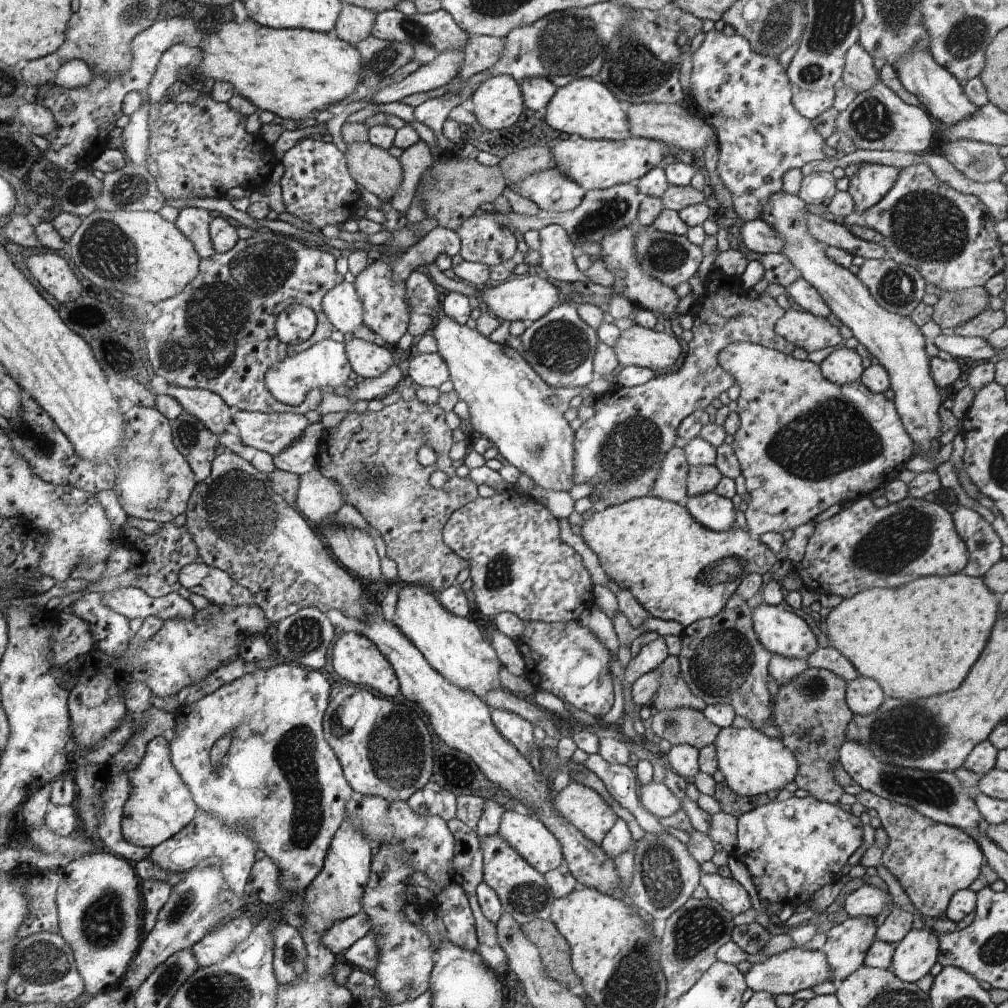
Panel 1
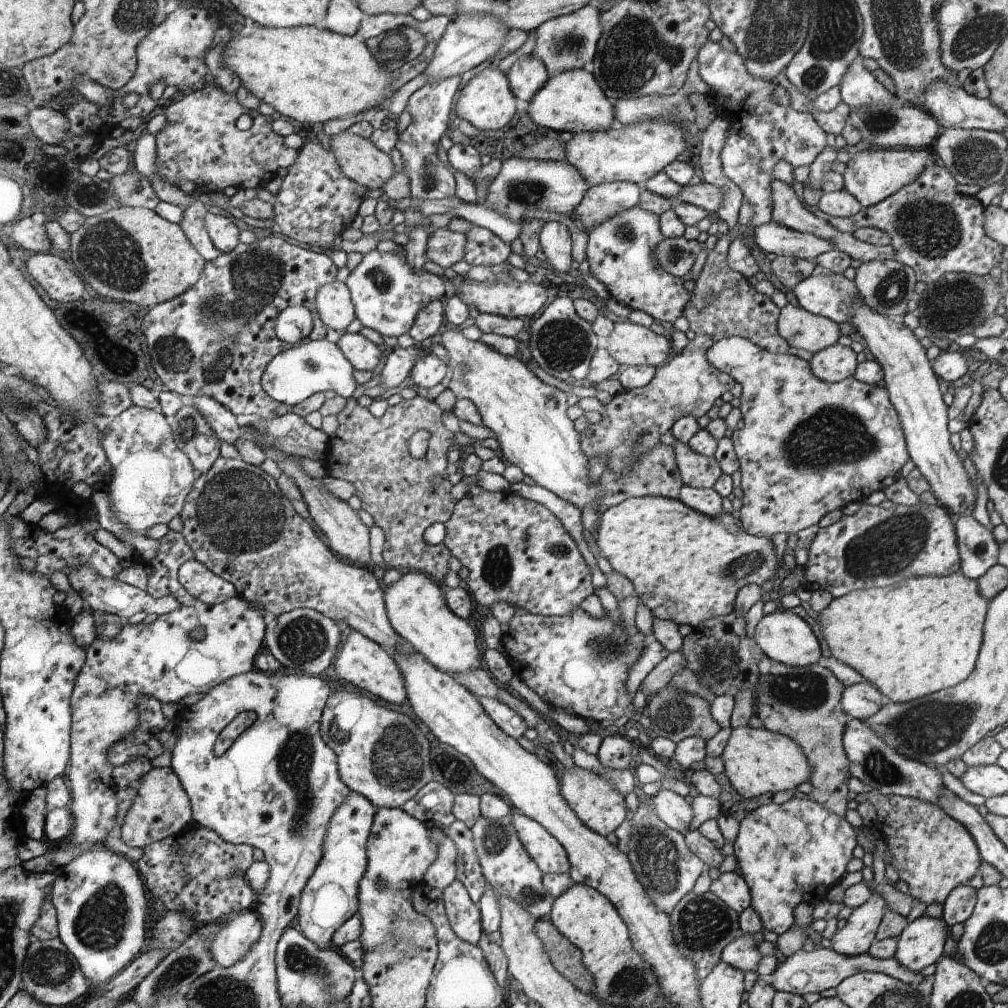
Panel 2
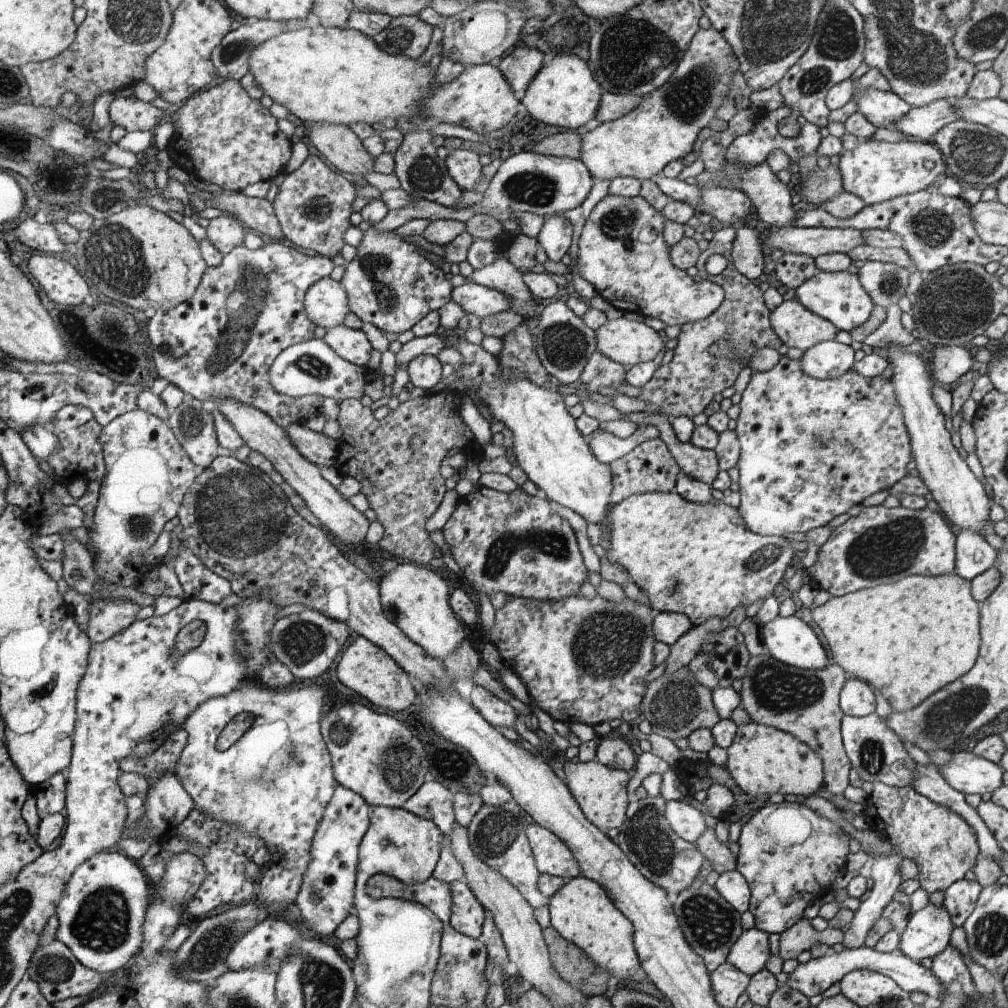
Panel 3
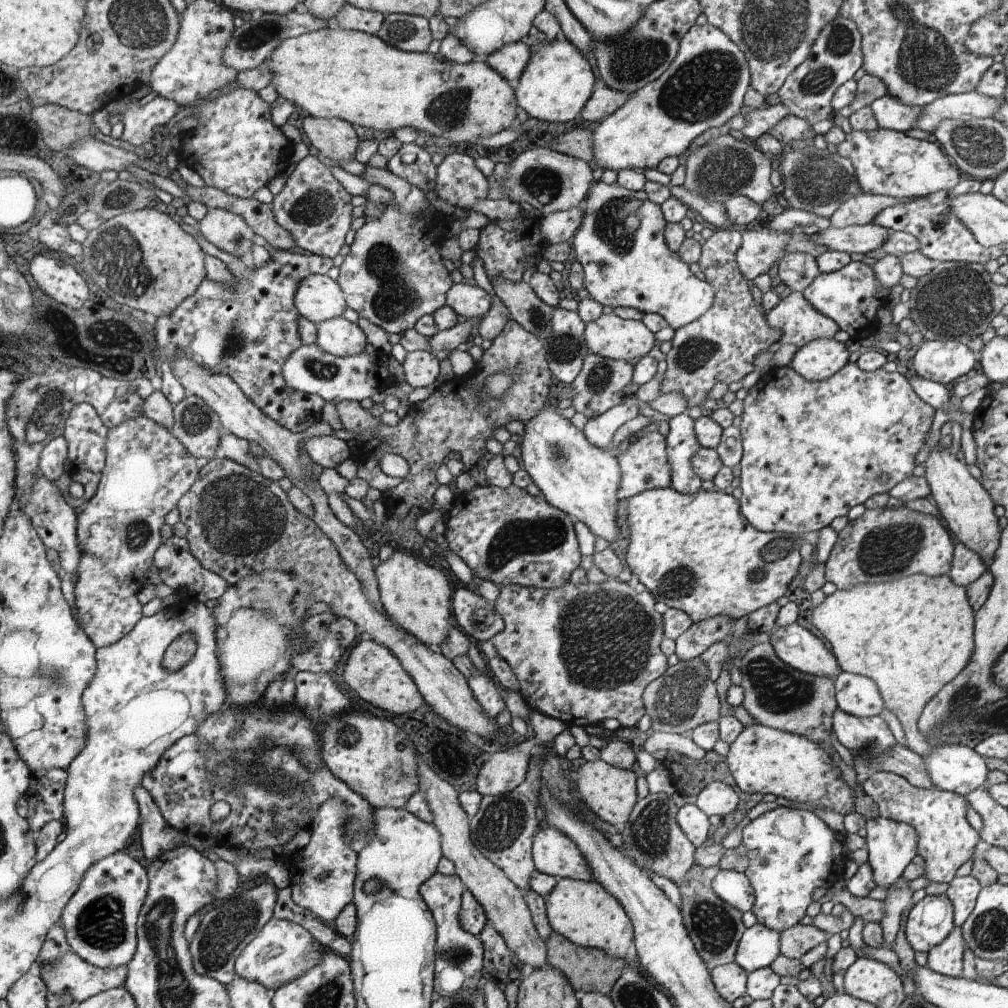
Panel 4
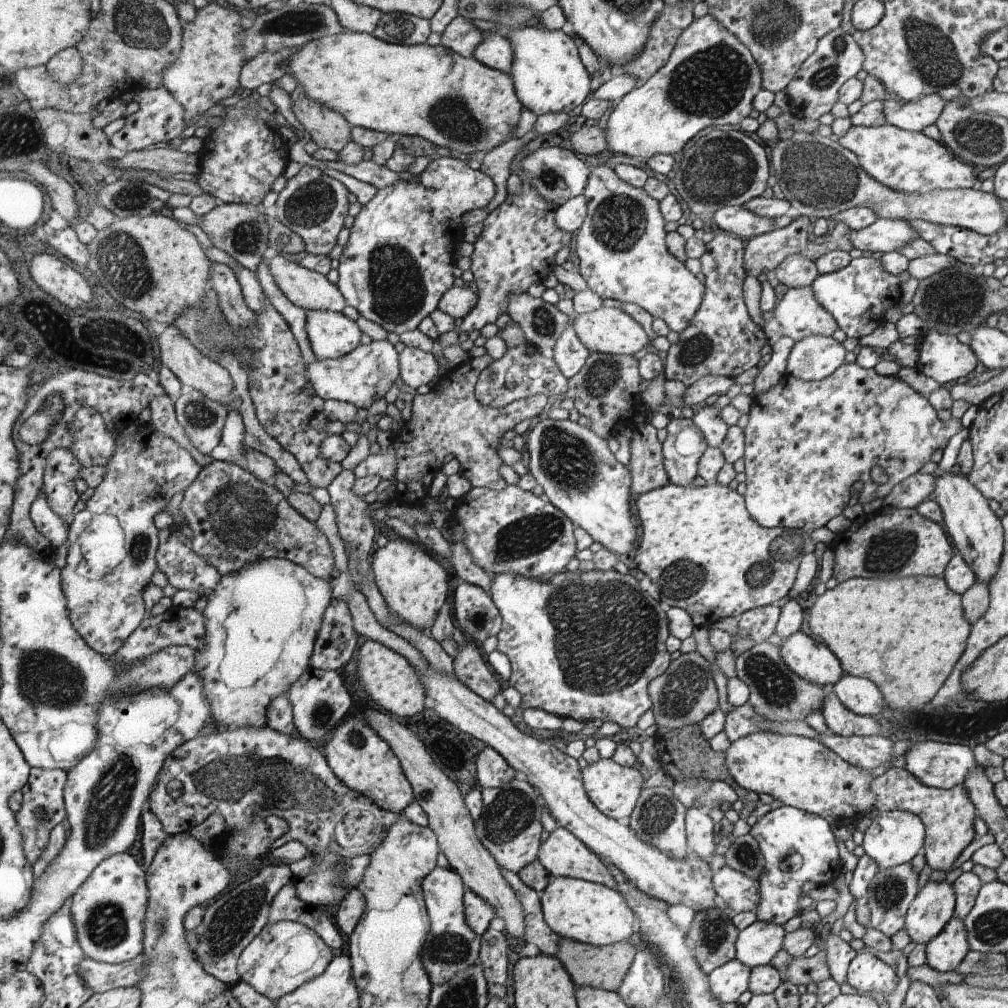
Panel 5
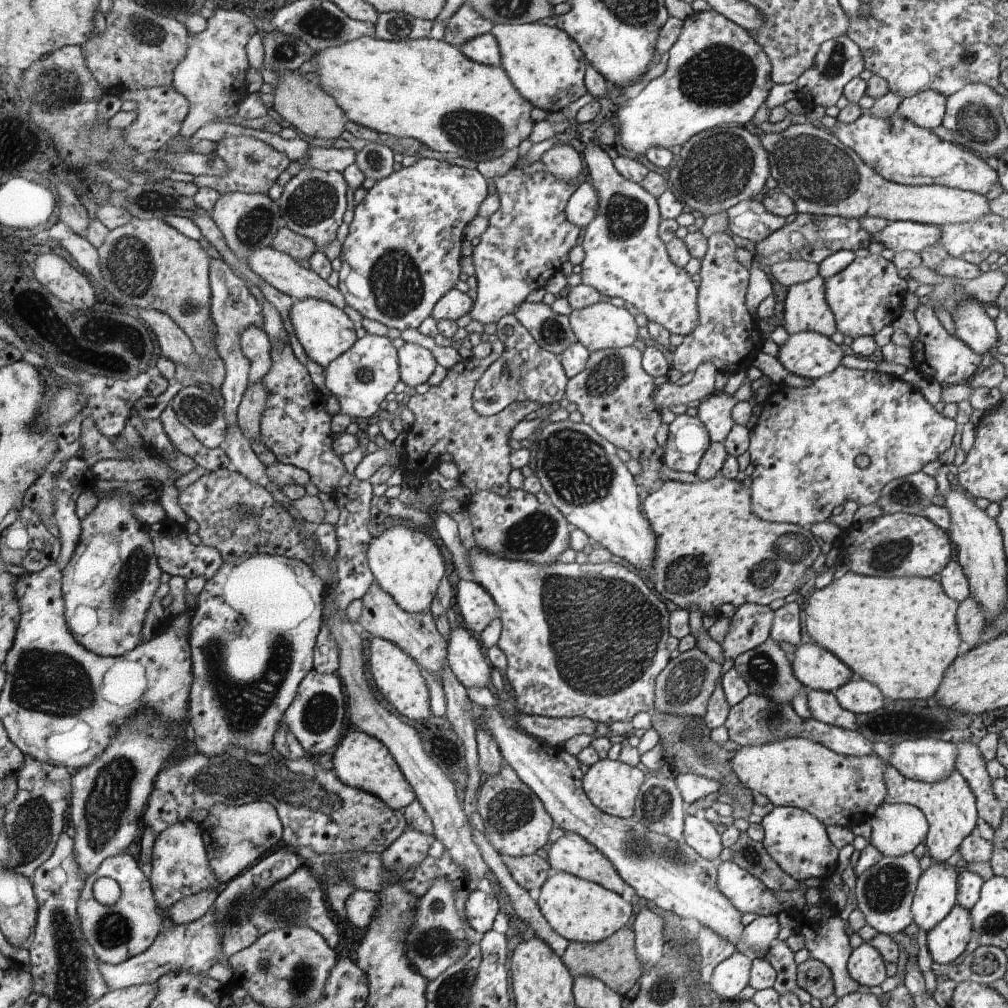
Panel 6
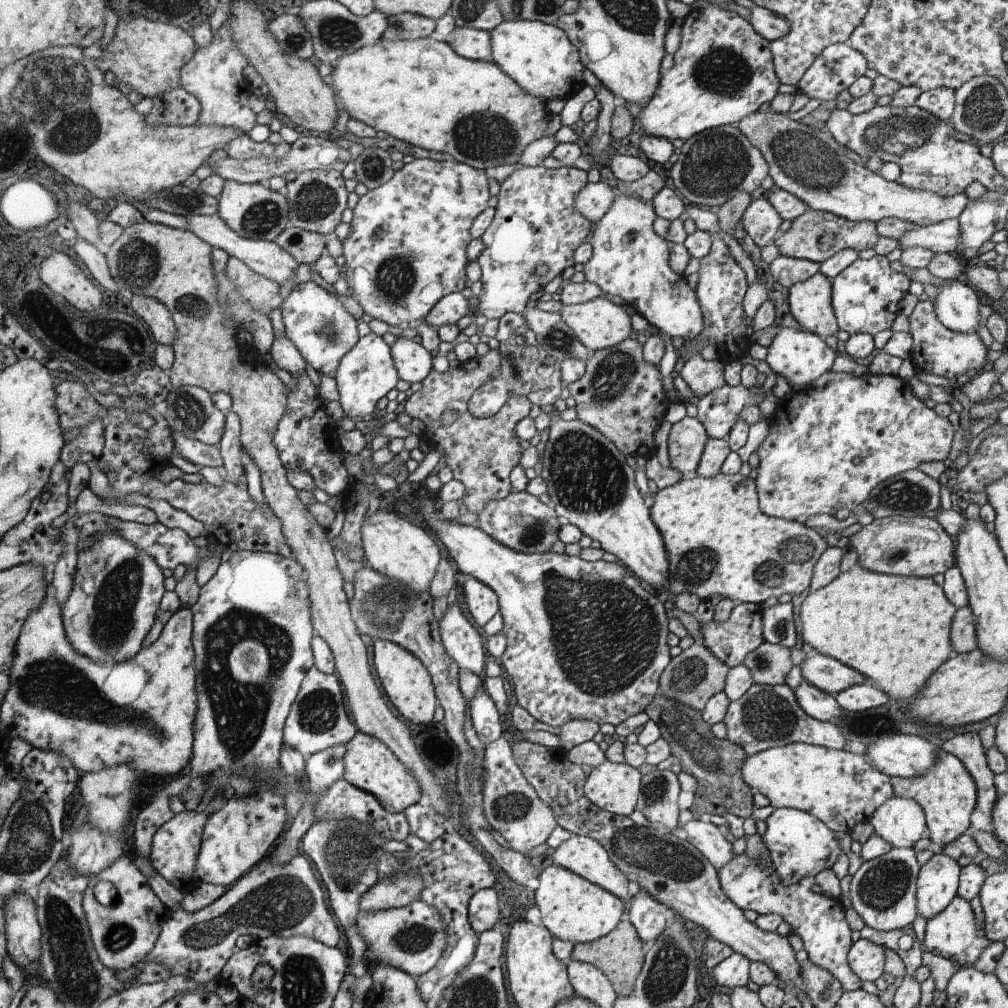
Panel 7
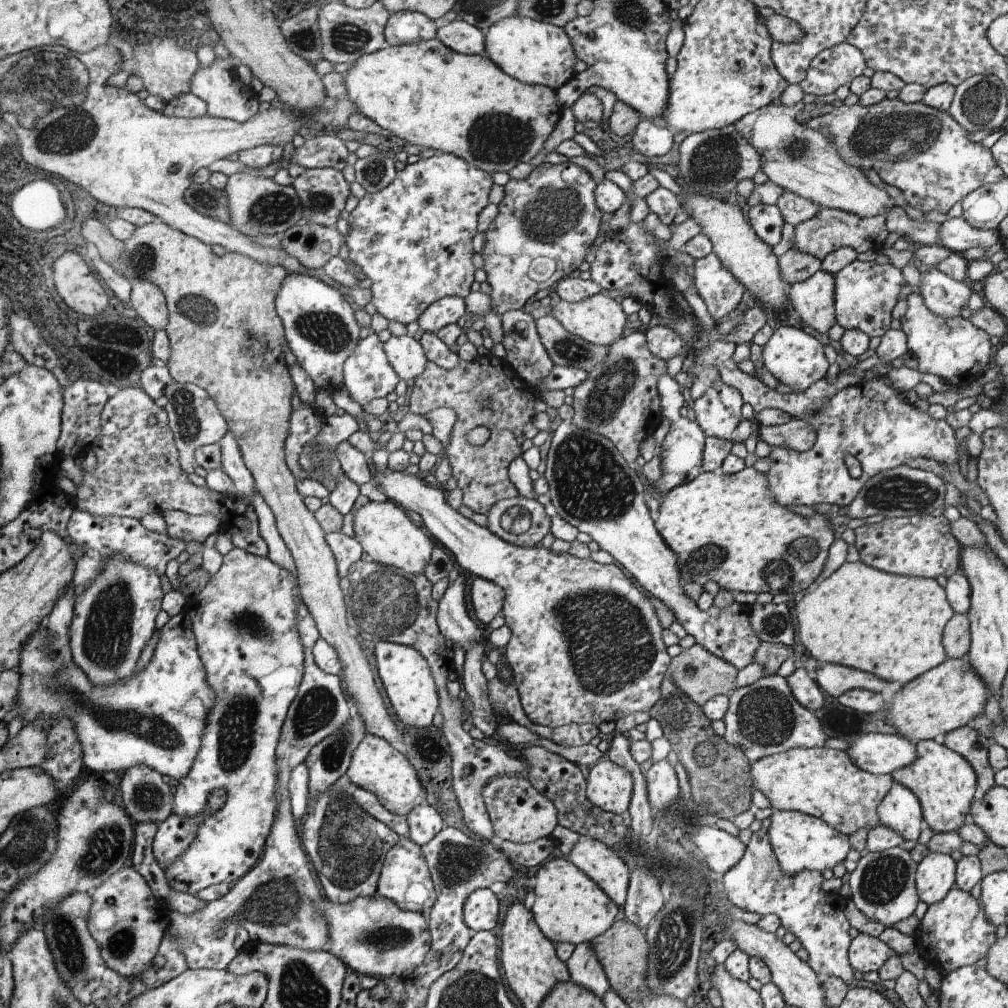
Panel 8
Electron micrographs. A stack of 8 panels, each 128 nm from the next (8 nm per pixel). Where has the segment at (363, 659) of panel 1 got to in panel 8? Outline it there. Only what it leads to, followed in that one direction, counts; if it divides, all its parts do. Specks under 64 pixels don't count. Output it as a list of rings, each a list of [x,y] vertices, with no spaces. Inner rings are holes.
[[[376,641],[374,652],[378,674],[400,720],[411,727],[430,727],[432,718],[435,718],[434,714],[438,712],[439,694],[436,694],[434,678],[428,662],[413,647],[389,641]]]

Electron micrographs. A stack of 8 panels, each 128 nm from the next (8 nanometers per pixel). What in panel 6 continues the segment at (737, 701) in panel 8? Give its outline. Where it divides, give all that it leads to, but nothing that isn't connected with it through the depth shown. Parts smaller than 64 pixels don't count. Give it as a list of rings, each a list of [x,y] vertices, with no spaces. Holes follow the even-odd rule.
[[[754,694],[746,696],[745,700],[730,708],[725,726],[730,735],[729,740],[740,746],[764,745],[783,739],[803,737],[816,741],[841,756],[864,757],[875,754],[873,743],[857,731],[831,726],[812,717],[802,719],[790,703],[778,705],[771,699]]]

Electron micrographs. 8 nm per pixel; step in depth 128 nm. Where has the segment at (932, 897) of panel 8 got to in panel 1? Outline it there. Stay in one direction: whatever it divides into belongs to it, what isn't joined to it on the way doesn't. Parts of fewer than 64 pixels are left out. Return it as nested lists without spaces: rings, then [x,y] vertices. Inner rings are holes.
[[[912,929],[896,944],[891,970],[902,982],[915,983],[930,972],[940,956],[938,936],[931,929]]]

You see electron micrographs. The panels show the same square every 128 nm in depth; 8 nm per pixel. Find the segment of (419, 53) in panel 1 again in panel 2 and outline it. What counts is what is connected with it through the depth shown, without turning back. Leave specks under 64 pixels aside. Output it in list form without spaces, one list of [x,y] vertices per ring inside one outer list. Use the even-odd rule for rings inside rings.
[[[380,13],[378,15],[365,15],[362,18],[358,34],[366,41],[369,38],[380,36],[388,31],[394,31],[402,27],[412,27],[418,32],[424,34],[427,42],[438,42],[446,30],[446,26],[450,24],[452,18],[446,18],[442,15],[433,15],[426,22],[420,22],[412,15]]]

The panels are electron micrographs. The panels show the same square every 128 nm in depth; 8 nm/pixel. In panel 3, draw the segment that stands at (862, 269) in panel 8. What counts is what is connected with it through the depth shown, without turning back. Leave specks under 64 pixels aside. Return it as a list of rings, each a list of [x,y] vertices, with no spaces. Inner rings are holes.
[[[818,271],[810,280],[795,288],[792,294],[800,300],[802,306],[806,306],[808,310],[829,320],[839,330],[848,332],[866,322],[874,308],[874,302],[868,296],[868,292],[864,290],[858,275],[848,271]]]

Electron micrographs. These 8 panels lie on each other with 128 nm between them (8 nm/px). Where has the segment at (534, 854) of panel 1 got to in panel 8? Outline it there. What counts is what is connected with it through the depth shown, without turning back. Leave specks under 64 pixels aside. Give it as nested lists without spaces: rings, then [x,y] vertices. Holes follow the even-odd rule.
[[[584,835],[566,860],[600,885],[618,906],[626,903],[632,871],[616,850]]]

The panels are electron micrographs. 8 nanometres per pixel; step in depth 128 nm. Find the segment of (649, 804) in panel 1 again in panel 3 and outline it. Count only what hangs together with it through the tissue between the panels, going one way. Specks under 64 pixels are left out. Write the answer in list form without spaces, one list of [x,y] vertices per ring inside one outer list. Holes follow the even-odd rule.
[[[669,800],[666,804],[666,812],[664,813],[666,820],[670,822],[674,832],[684,840],[696,844],[696,840],[700,840],[700,836],[706,832],[706,824],[704,824],[704,814],[700,814],[696,808],[682,804],[682,802],[674,802]]]

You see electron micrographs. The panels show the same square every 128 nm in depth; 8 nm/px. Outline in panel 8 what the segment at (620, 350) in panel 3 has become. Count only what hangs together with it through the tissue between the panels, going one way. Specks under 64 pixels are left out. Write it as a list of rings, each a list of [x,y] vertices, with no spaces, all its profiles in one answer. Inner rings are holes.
[[[601,293],[576,303],[561,300],[552,308],[550,314],[569,334],[578,336],[592,345],[604,347],[610,347],[622,338],[622,332],[628,322],[627,314],[622,312],[622,306],[616,300]]]

